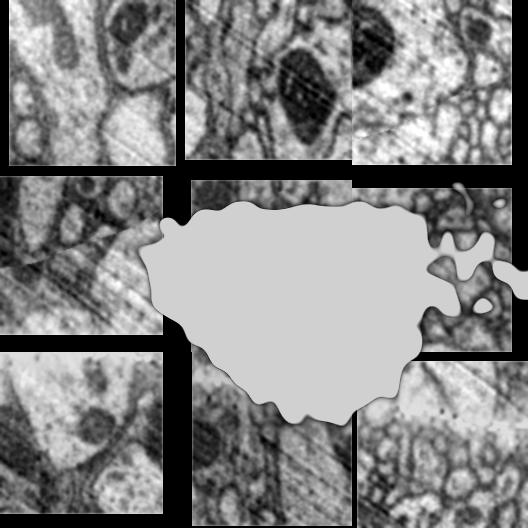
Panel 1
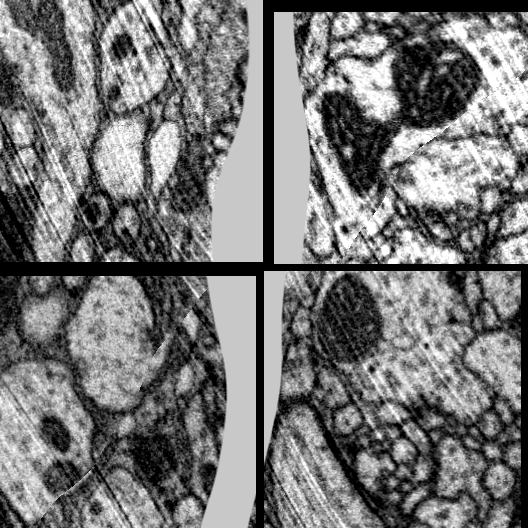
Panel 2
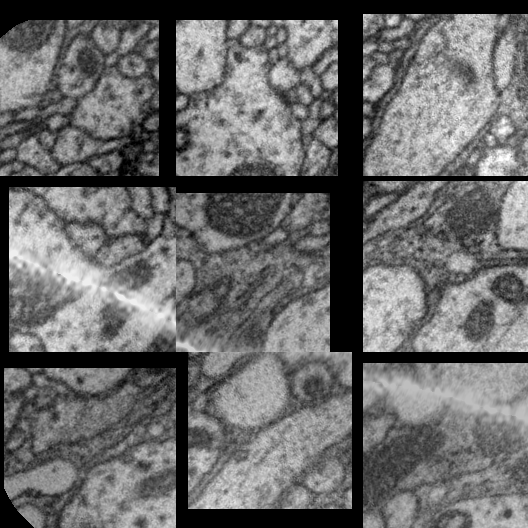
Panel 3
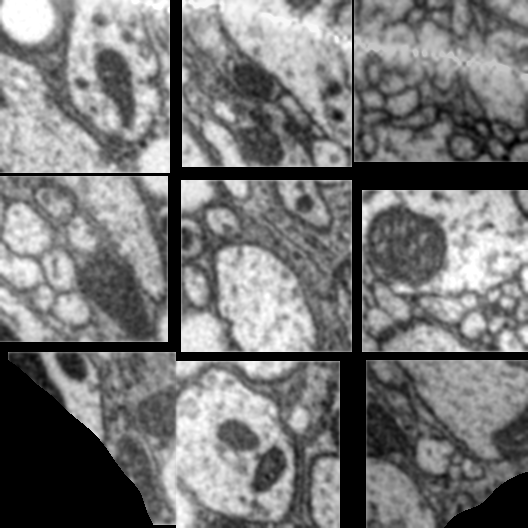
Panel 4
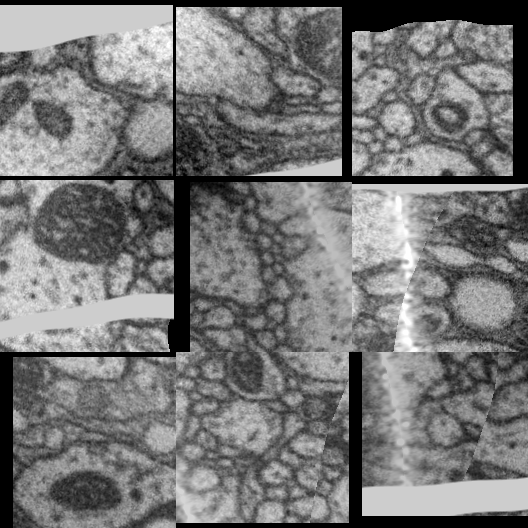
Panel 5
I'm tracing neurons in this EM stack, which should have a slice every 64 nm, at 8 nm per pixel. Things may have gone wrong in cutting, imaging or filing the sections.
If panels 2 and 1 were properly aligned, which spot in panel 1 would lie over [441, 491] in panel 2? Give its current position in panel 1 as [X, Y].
[411, 494]

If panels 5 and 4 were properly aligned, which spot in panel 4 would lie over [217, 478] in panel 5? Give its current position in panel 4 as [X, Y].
[459, 137]

